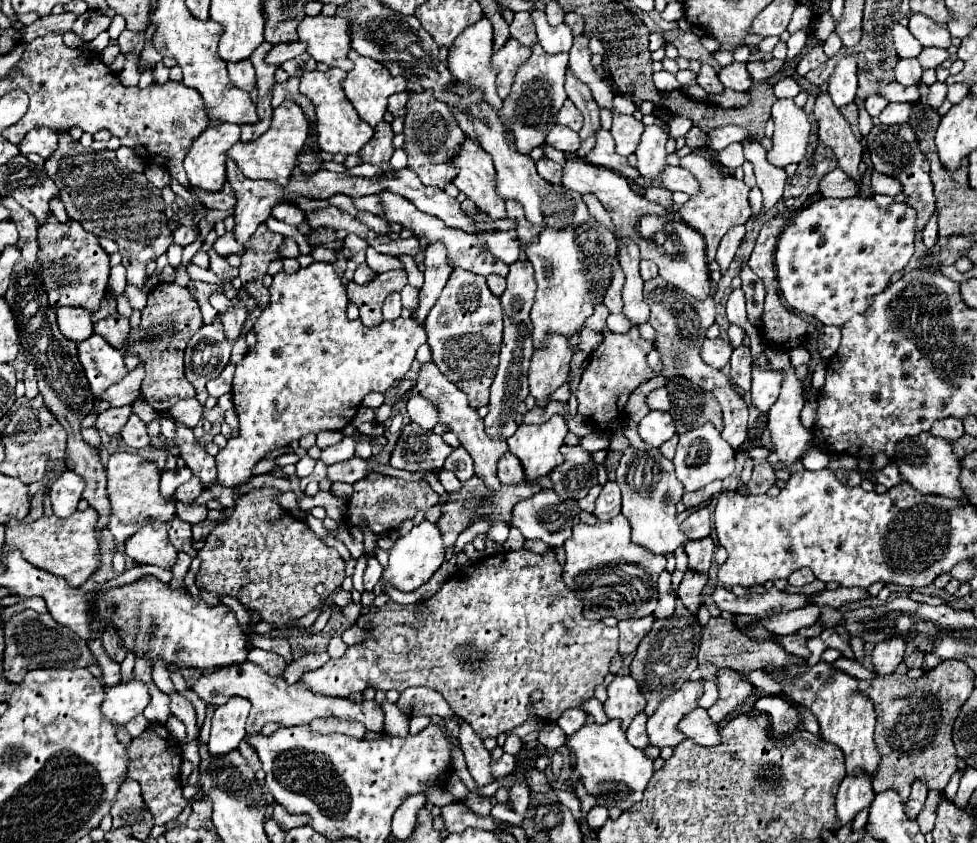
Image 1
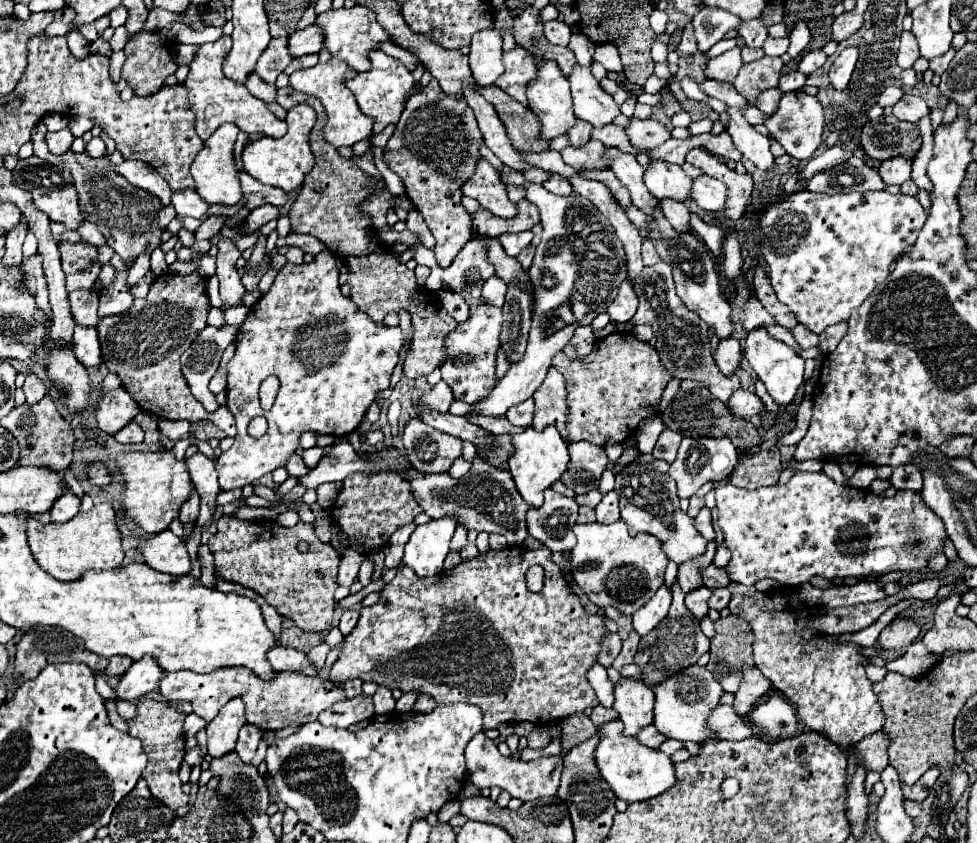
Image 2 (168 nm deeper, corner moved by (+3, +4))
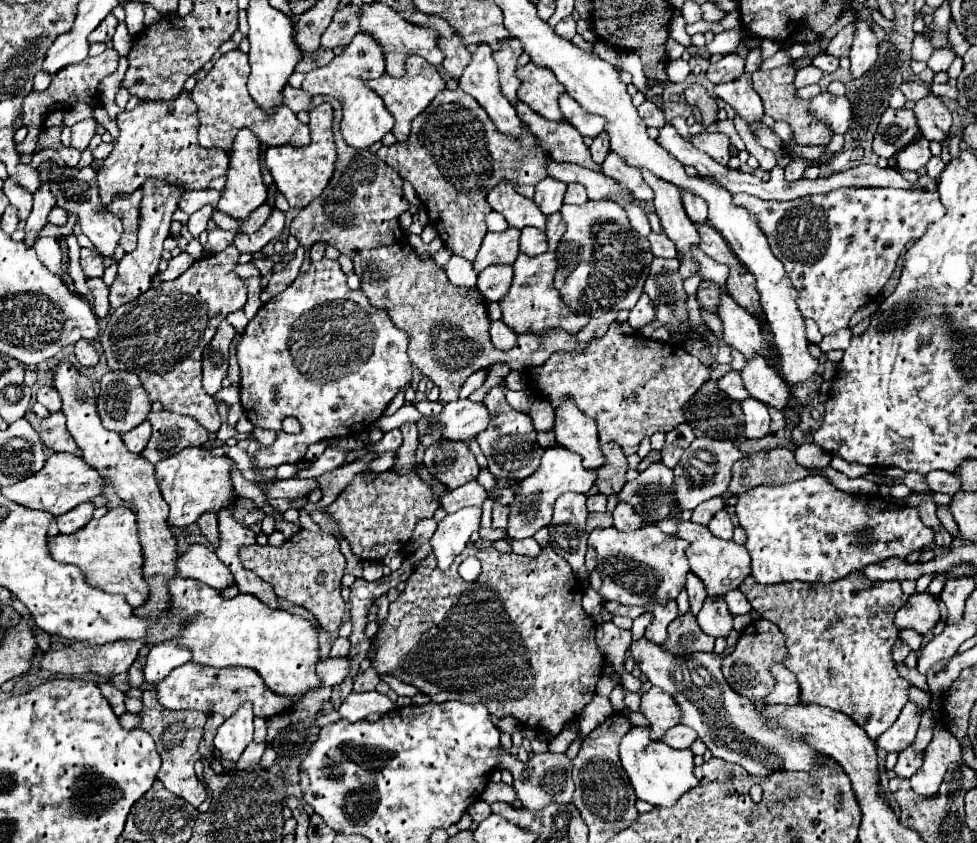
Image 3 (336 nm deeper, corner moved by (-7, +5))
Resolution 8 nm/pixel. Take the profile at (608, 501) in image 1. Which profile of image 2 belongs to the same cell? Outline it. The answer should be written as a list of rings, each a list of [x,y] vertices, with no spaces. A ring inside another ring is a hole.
[[[616,490],[608,492],[594,510],[596,510],[596,520],[598,520],[600,524],[612,524],[614,520],[618,520],[618,518],[620,518],[618,492],[616,492]]]

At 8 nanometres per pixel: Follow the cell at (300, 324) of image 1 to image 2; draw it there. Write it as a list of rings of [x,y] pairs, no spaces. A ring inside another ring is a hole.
[[[330,250],[320,252],[310,264],[286,264],[272,288],[250,308],[248,318],[238,330],[236,338],[236,354],[228,364],[228,388],[226,406],[236,418],[238,434],[234,436],[234,446],[222,452],[216,460],[216,470],[220,476],[222,490],[242,488],[262,478],[268,472],[284,466],[286,460],[298,448],[298,438],[302,432],[318,432],[330,436],[346,436],[358,428],[368,406],[374,402],[374,394],[378,390],[390,388],[390,378],[394,368],[400,362],[402,348],[408,348],[406,336],[400,326],[386,326],[372,322],[358,306],[344,298],[338,284],[338,268],[336,256]],[[268,376],[276,376],[280,380],[280,390],[270,410],[262,410],[258,400],[258,388]],[[256,416],[264,416],[268,420],[268,432],[262,438],[248,436],[248,422]]]

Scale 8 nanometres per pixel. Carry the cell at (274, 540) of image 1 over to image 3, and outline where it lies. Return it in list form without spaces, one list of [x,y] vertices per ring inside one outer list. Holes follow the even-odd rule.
[[[302,529],[282,547],[272,547],[272,545],[242,547],[240,559],[246,569],[254,571],[260,579],[268,581],[274,587],[274,593],[278,597],[288,599],[312,611],[324,631],[328,633],[338,631],[344,617],[344,599],[340,595],[340,589],[342,589],[340,579],[344,575],[346,559],[340,553],[340,545],[332,533],[328,531],[310,533]]]

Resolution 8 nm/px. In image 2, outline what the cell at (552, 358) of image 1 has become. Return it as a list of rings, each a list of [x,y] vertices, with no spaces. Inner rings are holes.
[[[550,368],[542,386],[534,392],[536,414],[534,414],[534,430],[542,430],[546,426],[558,426],[562,436],[566,438],[566,382],[564,376]]]

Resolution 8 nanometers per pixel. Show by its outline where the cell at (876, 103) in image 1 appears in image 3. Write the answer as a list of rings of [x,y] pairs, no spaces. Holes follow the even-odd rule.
[[[904,83],[904,85],[900,85],[902,93],[910,101],[920,101],[922,97],[926,97],[930,93],[930,87],[932,87],[930,83]]]

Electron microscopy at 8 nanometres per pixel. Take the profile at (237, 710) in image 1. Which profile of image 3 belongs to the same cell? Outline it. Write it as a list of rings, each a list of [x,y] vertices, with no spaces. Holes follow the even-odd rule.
[[[244,703],[232,717],[228,717],[216,731],[214,751],[224,761],[238,761],[242,751],[252,741],[252,703]]]

